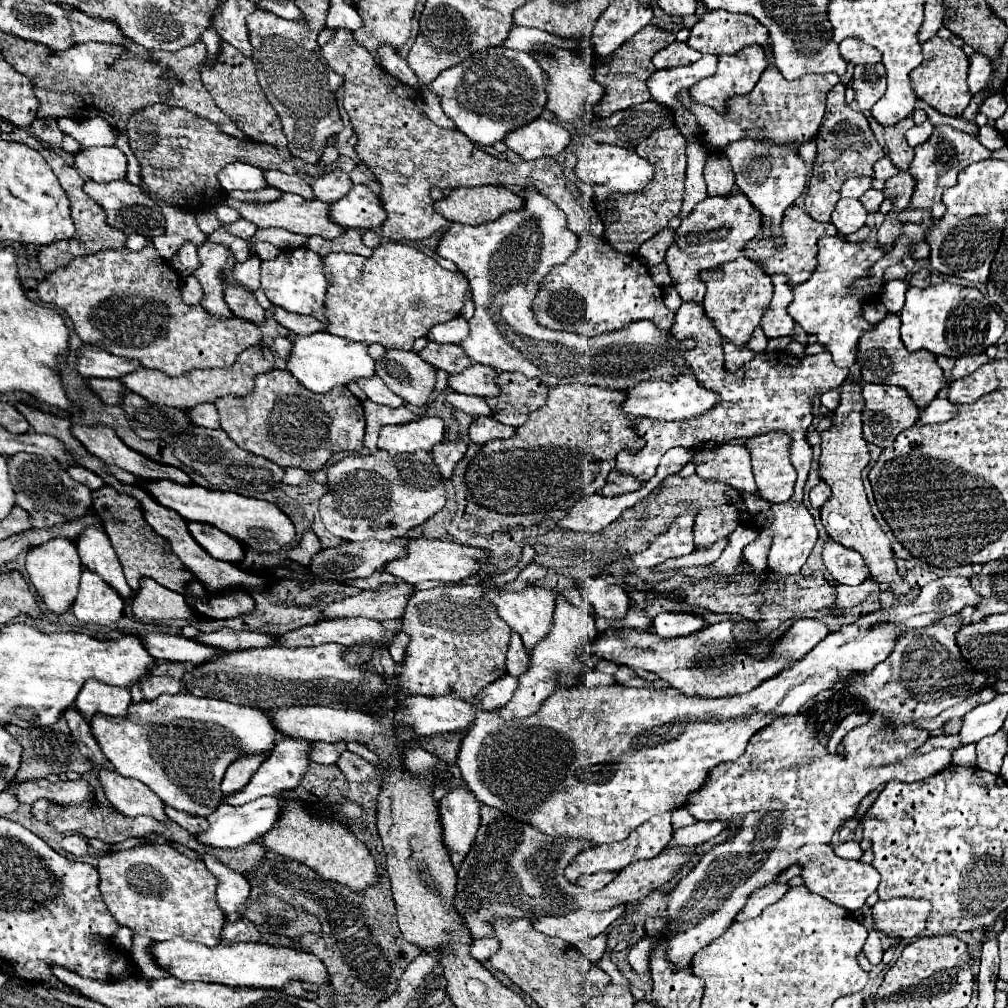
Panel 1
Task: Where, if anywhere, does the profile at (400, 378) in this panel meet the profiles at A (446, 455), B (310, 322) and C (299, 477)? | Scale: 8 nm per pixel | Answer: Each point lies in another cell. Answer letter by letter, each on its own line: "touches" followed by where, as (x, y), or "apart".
A: apart
B: apart
C: apart

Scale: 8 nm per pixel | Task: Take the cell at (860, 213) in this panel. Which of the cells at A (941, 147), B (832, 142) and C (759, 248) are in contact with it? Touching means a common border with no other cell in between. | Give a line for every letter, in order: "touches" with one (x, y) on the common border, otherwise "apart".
A: apart
B: touches (833, 209)
C: touches (835, 227)

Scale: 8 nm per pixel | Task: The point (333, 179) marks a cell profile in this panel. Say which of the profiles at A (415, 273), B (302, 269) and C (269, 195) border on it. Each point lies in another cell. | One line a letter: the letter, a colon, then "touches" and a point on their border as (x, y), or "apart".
A: apart
B: apart
C: apart

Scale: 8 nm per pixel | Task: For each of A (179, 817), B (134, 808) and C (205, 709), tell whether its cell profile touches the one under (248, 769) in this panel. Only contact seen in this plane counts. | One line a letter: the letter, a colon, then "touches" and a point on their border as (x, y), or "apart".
A: apart
B: apart
C: touches (232, 763)

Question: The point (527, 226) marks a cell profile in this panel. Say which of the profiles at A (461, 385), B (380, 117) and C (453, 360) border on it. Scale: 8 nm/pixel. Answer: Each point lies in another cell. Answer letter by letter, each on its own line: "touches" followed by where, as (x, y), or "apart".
A: touches (487, 365)
B: touches (557, 207)
C: touches (466, 353)

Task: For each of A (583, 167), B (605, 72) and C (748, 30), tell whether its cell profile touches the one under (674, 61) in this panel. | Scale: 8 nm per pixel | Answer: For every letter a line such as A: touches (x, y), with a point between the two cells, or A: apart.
A: apart
B: touches (658, 51)
C: touches (694, 48)

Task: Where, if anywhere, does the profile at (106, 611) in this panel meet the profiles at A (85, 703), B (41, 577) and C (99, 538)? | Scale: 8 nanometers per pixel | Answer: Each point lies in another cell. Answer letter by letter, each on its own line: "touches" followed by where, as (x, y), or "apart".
A: apart
B: touches (78, 589)
C: touches (106, 583)

